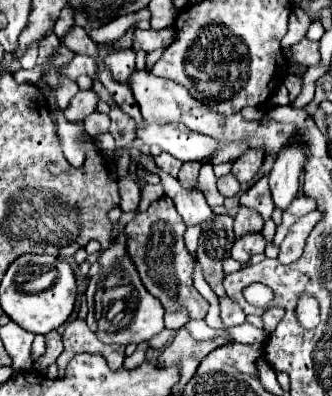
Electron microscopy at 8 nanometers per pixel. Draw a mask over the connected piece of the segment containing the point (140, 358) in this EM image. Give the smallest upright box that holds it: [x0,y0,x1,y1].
[123,344,147,370]

